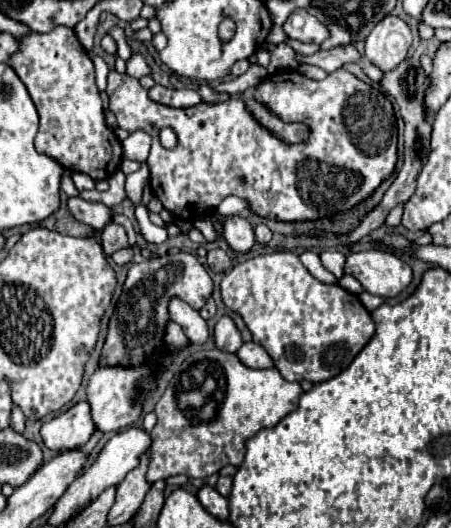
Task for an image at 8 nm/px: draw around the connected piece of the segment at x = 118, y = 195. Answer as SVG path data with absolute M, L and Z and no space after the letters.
M117 171L111 179L109 179L109 191L101 193L101 191L81 191L79 193L81 199L85 201L99 201L107 207L113 207L113 205L119 205L123 199L125 199L125 173L123 171Z

